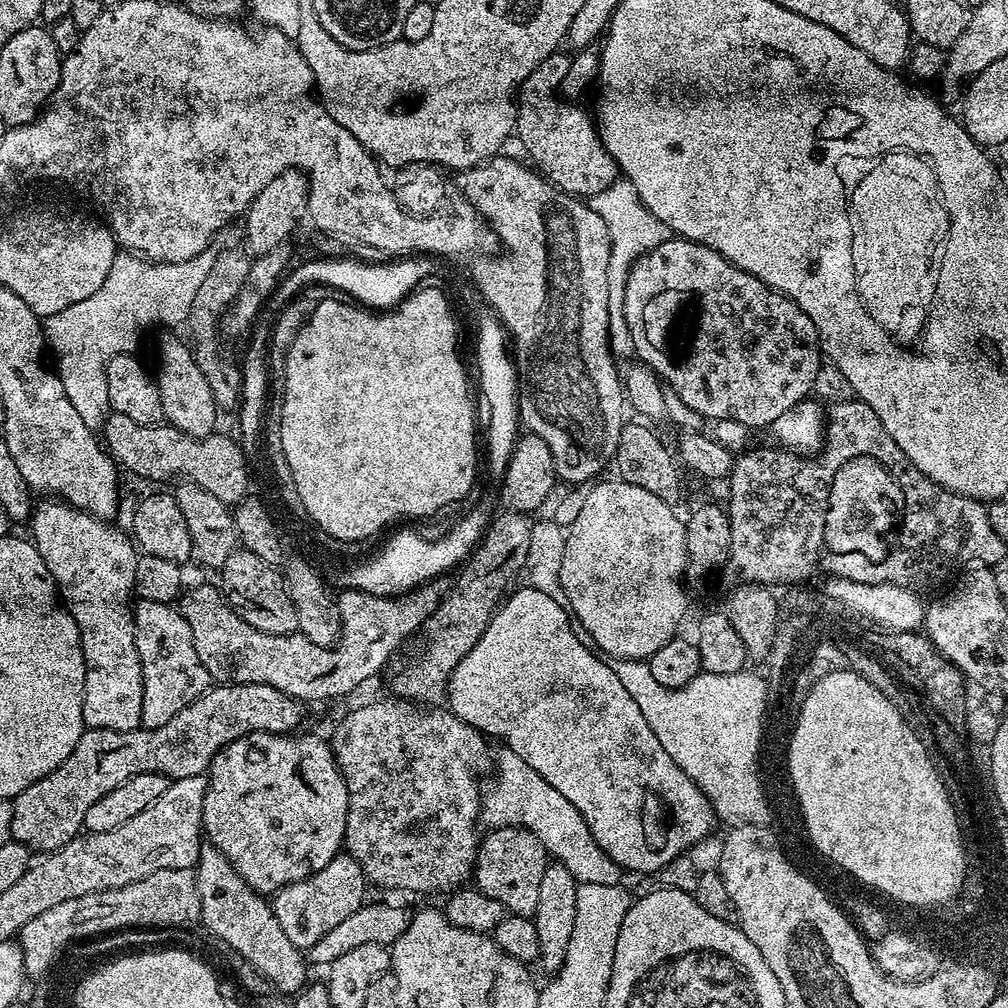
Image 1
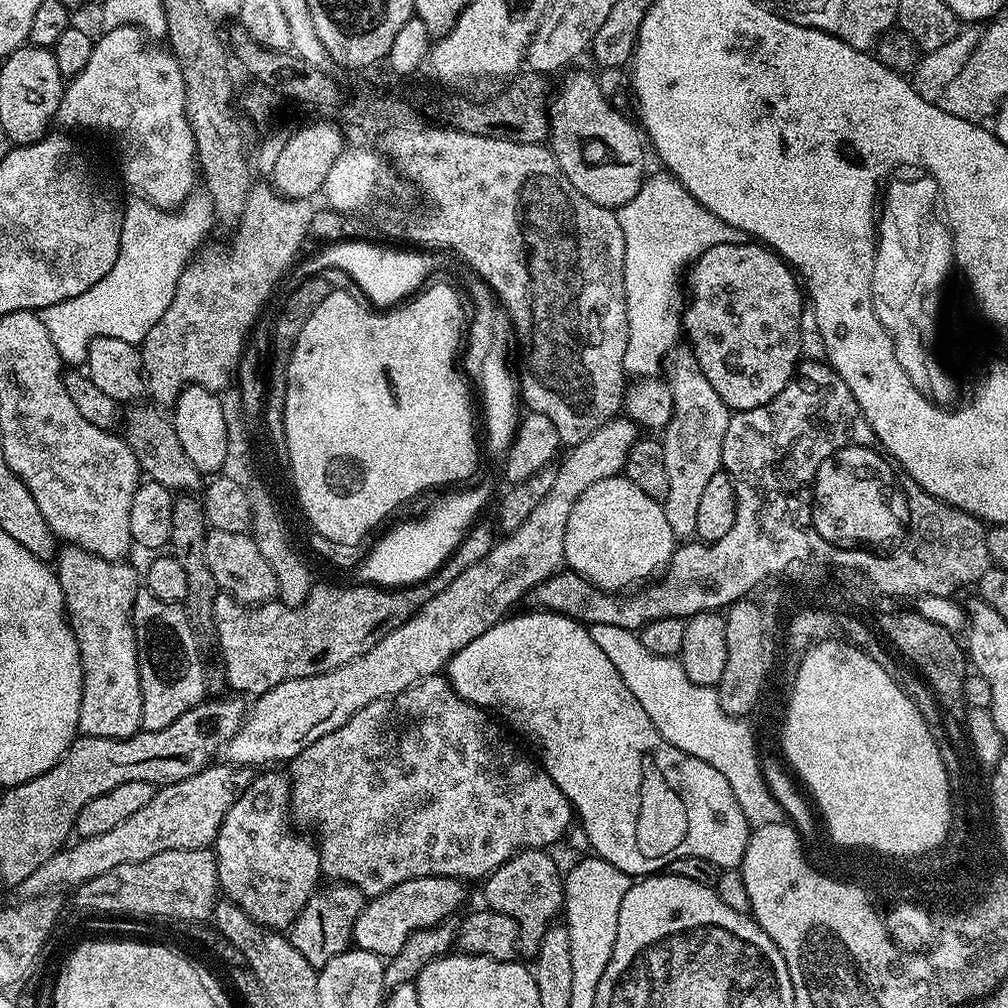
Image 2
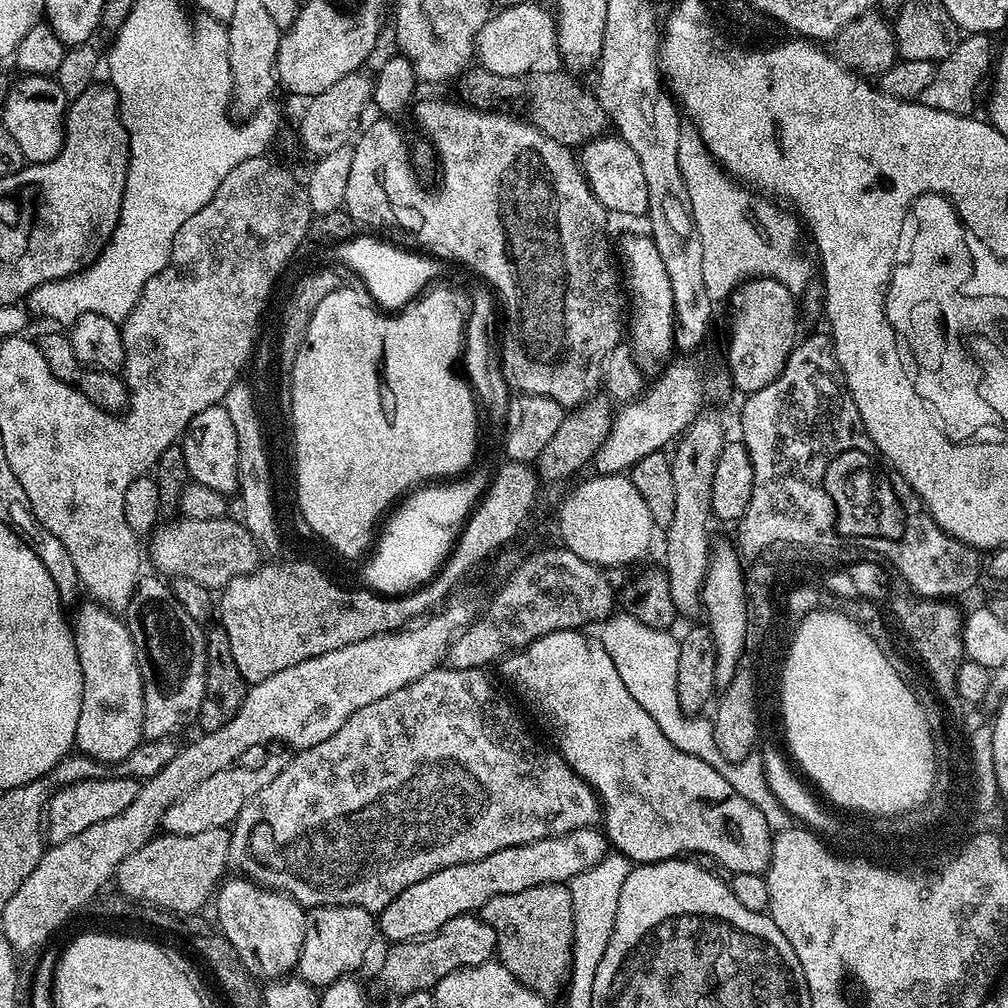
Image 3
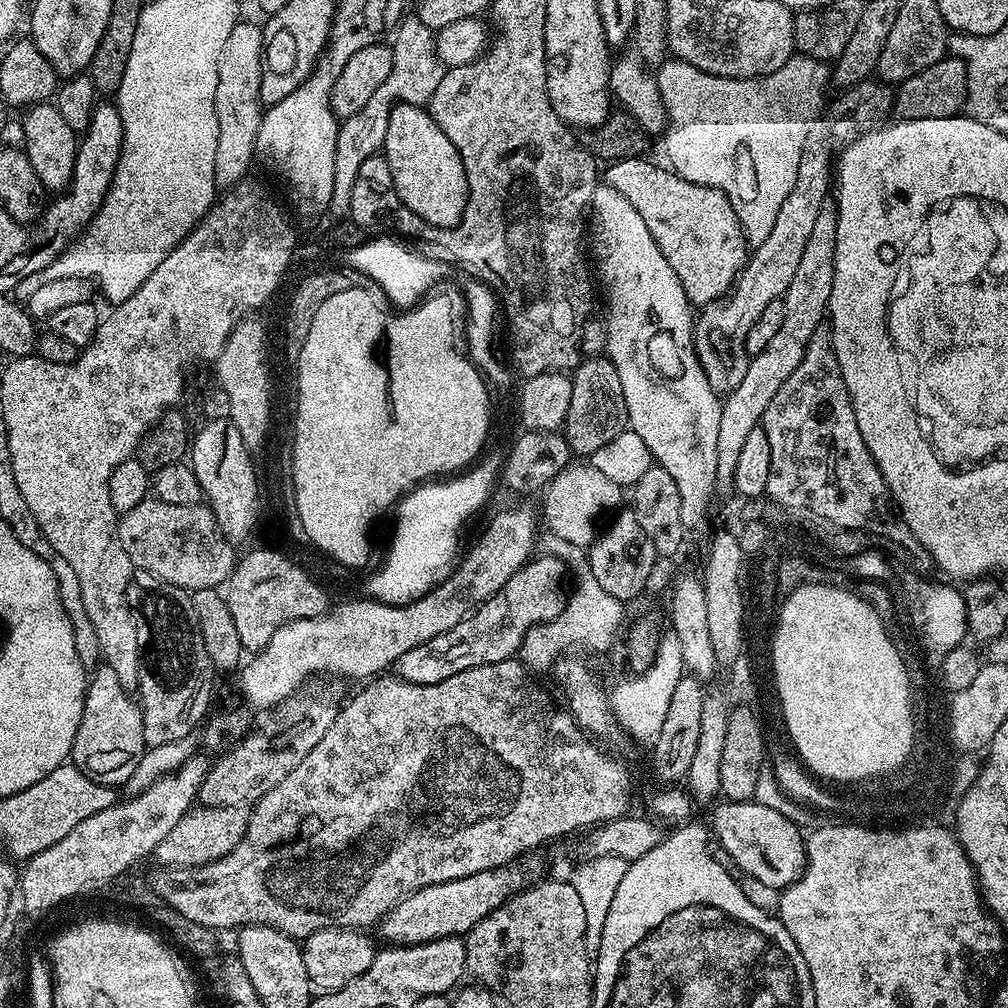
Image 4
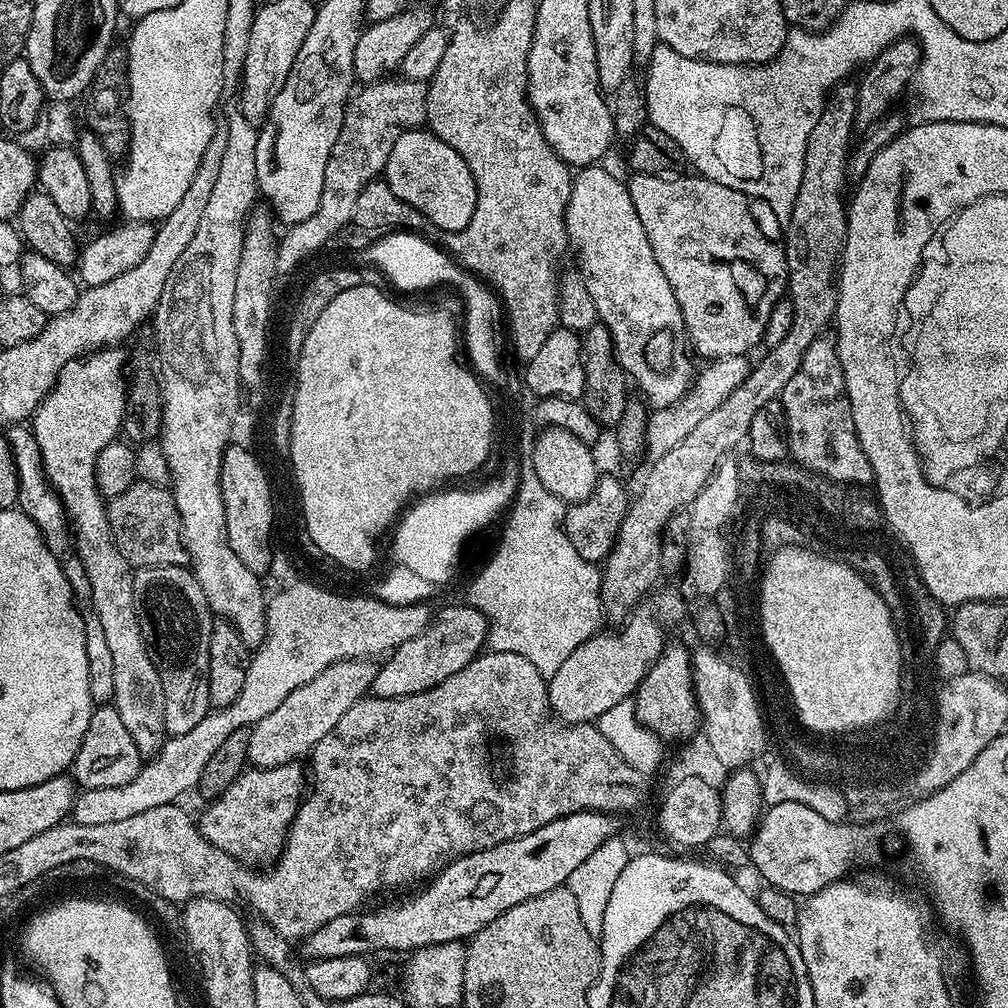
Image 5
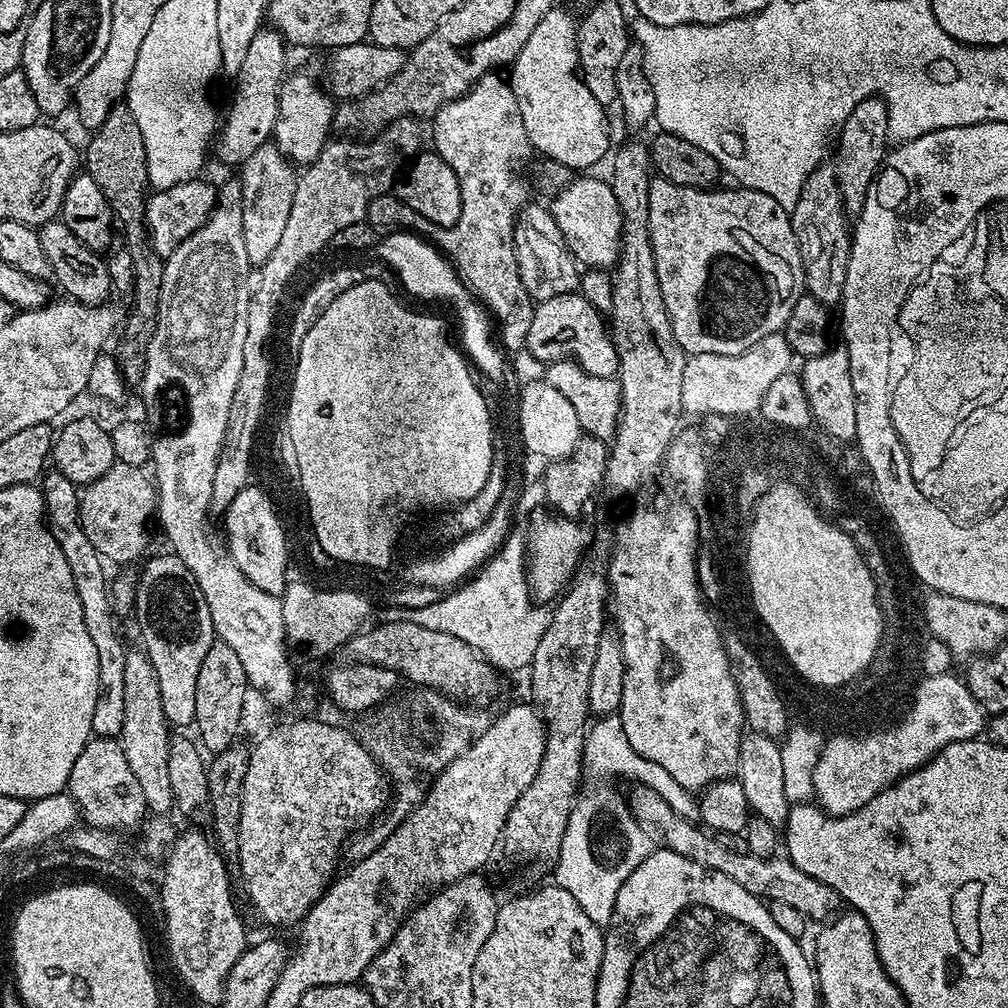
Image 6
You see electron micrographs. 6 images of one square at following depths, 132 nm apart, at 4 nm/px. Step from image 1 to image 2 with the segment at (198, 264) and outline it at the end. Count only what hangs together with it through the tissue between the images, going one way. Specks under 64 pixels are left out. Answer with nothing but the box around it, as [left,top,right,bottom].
[38,198,214,365]

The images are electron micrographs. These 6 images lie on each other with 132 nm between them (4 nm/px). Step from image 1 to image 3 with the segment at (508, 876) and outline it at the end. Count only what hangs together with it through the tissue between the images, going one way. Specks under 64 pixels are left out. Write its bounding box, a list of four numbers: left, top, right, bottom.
[478,883,574,998]

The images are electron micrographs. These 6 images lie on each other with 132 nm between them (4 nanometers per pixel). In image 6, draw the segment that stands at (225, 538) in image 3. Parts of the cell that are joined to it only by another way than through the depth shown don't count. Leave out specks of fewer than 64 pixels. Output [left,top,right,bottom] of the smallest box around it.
[80,462,158,564]

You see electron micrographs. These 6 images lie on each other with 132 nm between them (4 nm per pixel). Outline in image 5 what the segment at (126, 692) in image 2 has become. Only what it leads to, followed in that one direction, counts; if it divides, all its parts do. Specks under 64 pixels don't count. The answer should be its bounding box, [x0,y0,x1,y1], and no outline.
[70,702,141,789]

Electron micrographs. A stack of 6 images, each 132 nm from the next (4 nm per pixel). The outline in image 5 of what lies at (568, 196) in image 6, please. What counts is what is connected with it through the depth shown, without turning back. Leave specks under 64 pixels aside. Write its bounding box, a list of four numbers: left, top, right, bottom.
[564,166,694,409]

